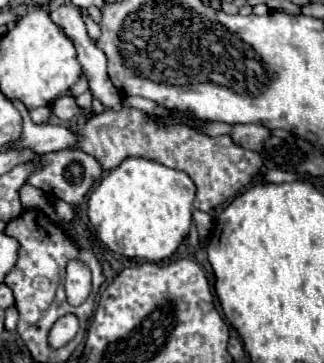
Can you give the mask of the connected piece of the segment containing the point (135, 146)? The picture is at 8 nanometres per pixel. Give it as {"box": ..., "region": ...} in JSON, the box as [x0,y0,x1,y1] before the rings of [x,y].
{"box":[76,108,262,212],"region":[[[120,108],[94,114],[86,122],[78,124],[76,132],[82,136],[78,148],[92,154],[104,170],[116,168],[130,156],[140,156],[154,160],[166,168],[186,172],[196,184],[194,208],[202,212],[210,212],[230,202],[238,192],[248,188],[252,176],[262,166],[256,152],[236,146],[230,136],[210,138],[188,126],[158,126],[148,122],[146,114],[136,108]]]}

